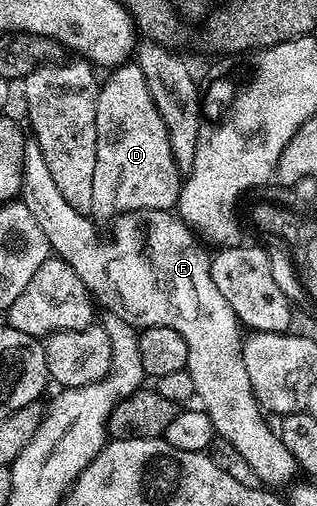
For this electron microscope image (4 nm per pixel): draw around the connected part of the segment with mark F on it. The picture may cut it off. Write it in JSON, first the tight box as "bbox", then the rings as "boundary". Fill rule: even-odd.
{"bbox":[19,139,298,487],"boundary":[[[36,139],[26,140],[23,147],[23,183],[21,184],[19,200],[27,207],[27,211],[31,211],[31,215],[35,215],[35,223],[39,223],[39,227],[43,227],[43,235],[47,235],[50,250],[60,257],[62,261],[66,261],[75,271],[75,275],[79,275],[79,279],[83,279],[83,283],[88,287],[94,302],[100,308],[102,305],[103,308],[109,309],[105,311],[117,316],[119,319],[123,319],[128,325],[134,326],[138,330],[150,329],[153,325],[158,325],[159,327],[171,327],[175,331],[179,331],[179,335],[183,335],[183,340],[187,342],[187,363],[185,368],[188,369],[191,375],[191,383],[195,383],[195,397],[199,402],[200,408],[204,409],[205,414],[211,419],[214,434],[217,437],[227,439],[227,443],[231,443],[231,447],[235,447],[235,451],[239,451],[239,455],[243,455],[243,459],[247,459],[247,463],[255,471],[255,475],[259,475],[262,486],[277,487],[273,485],[285,484],[285,486],[288,486],[294,480],[292,477],[298,476],[297,464],[295,459],[291,459],[291,451],[287,451],[287,447],[283,447],[281,438],[275,432],[274,426],[272,429],[265,422],[267,420],[266,414],[261,406],[257,404],[257,396],[254,395],[251,387],[251,379],[247,379],[247,367],[243,367],[243,326],[238,321],[235,311],[231,311],[231,303],[227,303],[227,299],[223,299],[219,287],[215,287],[215,279],[211,279],[210,250],[202,244],[197,234],[177,216],[176,212],[168,209],[136,209],[130,213],[121,214],[120,217],[112,222],[113,234],[110,237],[100,237],[97,234],[96,227],[93,226],[95,224],[94,218],[75,211],[75,207],[71,207],[71,203],[67,199],[63,199],[63,191],[59,191],[59,187],[55,187],[55,179],[51,179],[50,168],[47,167],[47,159],[43,159],[43,151]]]}

